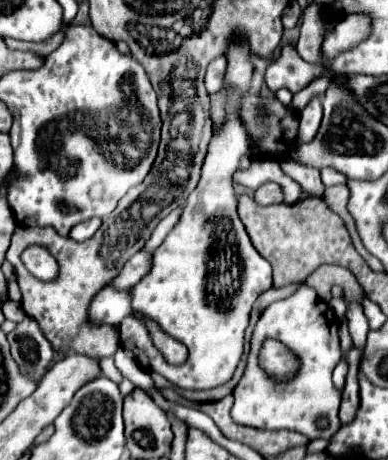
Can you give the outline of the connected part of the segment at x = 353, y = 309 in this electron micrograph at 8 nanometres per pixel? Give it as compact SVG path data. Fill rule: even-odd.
M353 301L347 303L347 321L349 321L349 333L353 337L353 345L357 345L363 351L369 325L367 325L367 319L363 315L361 305L355 305Z

